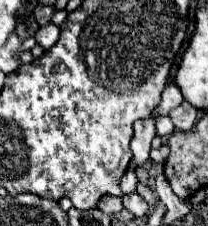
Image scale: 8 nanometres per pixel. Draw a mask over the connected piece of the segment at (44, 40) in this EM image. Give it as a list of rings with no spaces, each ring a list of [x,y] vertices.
[[[55,24],[41,26],[41,28],[37,30],[37,42],[39,42],[39,46],[43,46],[45,50],[49,50],[49,48],[59,40],[59,32],[61,32],[61,28],[55,26]]]

